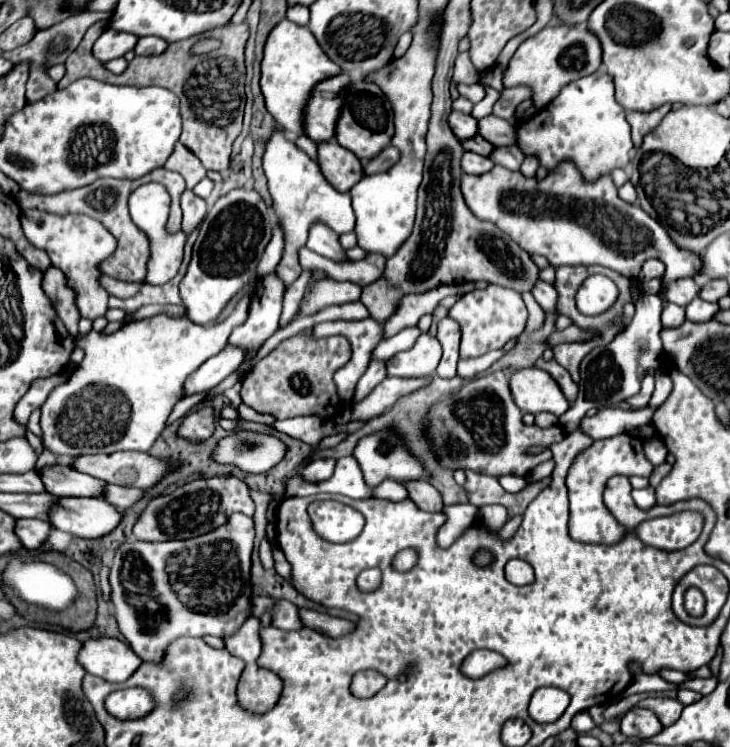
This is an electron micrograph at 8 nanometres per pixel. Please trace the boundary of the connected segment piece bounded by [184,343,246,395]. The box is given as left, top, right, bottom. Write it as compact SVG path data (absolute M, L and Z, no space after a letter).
M228 343L216 357L210 357L200 369L196 369L196 373L188 377L188 381L184 383L186 395L216 387L230 373L234 373L244 359L246 359L246 351Z

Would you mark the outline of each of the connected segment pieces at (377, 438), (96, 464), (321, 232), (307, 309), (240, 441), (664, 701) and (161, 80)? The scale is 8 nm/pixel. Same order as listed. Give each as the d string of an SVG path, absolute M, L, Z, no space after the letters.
M382 431L360 439L354 449L354 457L364 473L368 487L380 485L384 479L412 481L426 479L428 473L402 445L392 431Z
M116 451L110 455L80 455L72 459L72 469L88 473L106 483L150 489L166 475L170 467L166 461L148 453Z
M314 223L308 231L308 241L306 241L306 247L328 257L328 259L334 259L334 261L346 261L344 257L344 249L340 247L338 243L338 235L324 223Z
M332 277L318 279L308 287L308 293L304 295L304 299L300 303L298 315L314 315L330 305L358 301L360 291L362 291L360 285L356 285L352 281L334 281Z
M236 431L220 439L212 459L216 463L232 463L248 473L266 473L272 465L280 463L284 451L286 445L272 433Z
M648 697L648 699L640 701L638 707L652 709L664 727L676 723L684 709L684 705L678 699L670 699L670 697Z
M100 21L92 25L82 43L68 55L66 59L66 75L58 83L60 89L70 85L76 79L82 77L92 77L98 81L106 81L112 85L158 85L170 89L178 99L180 99L180 111L182 111L182 135L180 143L190 149L206 169L224 173L230 163L230 151L234 139L242 131L242 115L244 115L244 77L246 77L246 67L244 67L244 45L248 39L248 25L246 23L228 23L210 35L218 37L222 41L220 49L208 53L208 55L190 55L190 47L196 43L194 37L188 41L176 41L170 43L168 49L160 55L152 57L136 57L128 63L126 71L122 75L114 75L104 69L104 65L94 59L92 55L92 45L94 39L100 37L100 33L106 29L106 21Z

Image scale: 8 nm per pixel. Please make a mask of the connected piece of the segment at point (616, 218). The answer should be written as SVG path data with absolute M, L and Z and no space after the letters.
M496 167L486 175L464 175L462 177L462 193L470 207L470 211L484 221L494 223L506 235L510 235L524 251L538 253L548 259L552 267L560 265L602 265L622 275L638 275L642 263L648 257L656 257L664 263L666 276L663 283L667 284L682 277L700 275L700 255L680 249L668 237L668 231L654 221L640 205L630 205L618 197L618 191L610 177L600 177L596 183L586 183L578 171L570 171L566 175L550 173L546 179L526 179L518 171L510 171L504 167Z

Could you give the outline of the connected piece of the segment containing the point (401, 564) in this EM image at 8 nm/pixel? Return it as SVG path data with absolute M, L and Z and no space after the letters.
M404 549L404 551L398 553L398 557L394 559L394 567L396 567L398 571L402 571L402 569L410 571L410 569L414 567L416 559L418 559L418 555L414 553L414 549Z

